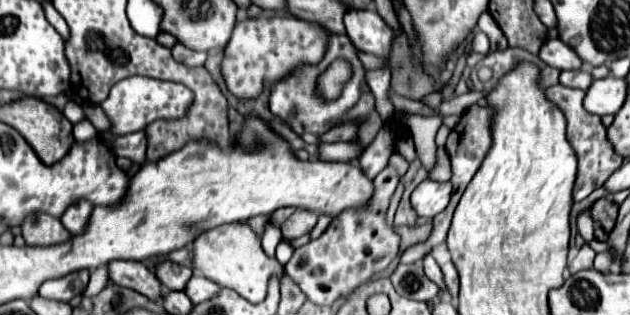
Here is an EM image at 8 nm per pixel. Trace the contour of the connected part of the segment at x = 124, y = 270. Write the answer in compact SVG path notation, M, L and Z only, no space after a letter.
M115 261L109 263L109 279L119 287L133 289L149 299L161 299L163 287L161 281L149 271L143 263L137 261Z

